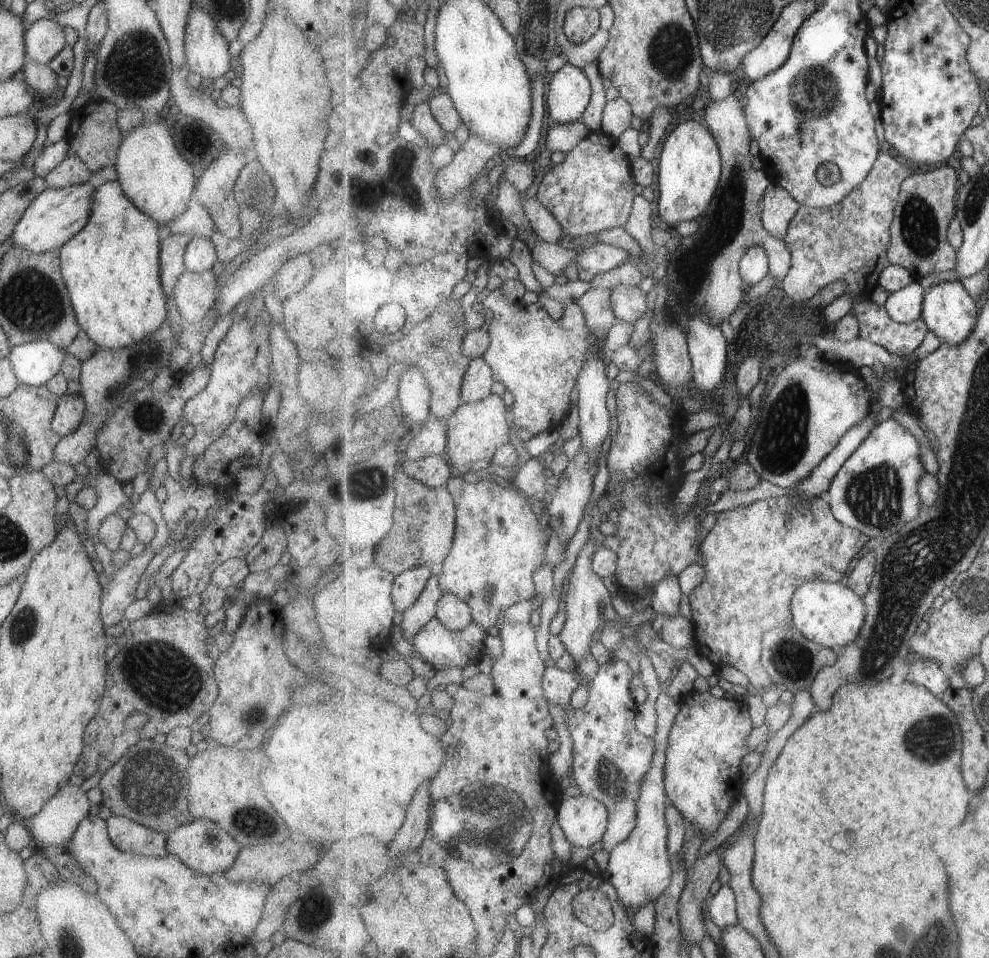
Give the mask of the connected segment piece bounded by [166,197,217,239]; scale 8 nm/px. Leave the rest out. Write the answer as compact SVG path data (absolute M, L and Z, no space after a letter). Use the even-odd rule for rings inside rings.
M195 197L188 202L186 212L170 220L166 226L174 235L192 234L194 237L208 239L214 234L214 230L217 230L208 210Z

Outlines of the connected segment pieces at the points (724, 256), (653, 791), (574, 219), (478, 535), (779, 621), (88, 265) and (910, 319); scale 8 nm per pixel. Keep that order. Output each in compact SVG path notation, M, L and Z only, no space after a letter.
M739 88L736 92L738 96L731 94L724 100L711 101L705 108L706 124L721 145L723 155L723 176L716 199L706 212L702 228L698 228L698 236L682 238L677 251L669 255L662 265L664 270L670 266L670 278L662 291L663 307L668 308L670 322L686 330L687 335L688 324L696 320L696 316L708 314L710 322L720 327L738 310L738 266L750 246L762 244L768 250L771 274L778 276L780 283L786 280L794 266L794 256L785 240L776 238L765 228L763 199L773 181L764 169L758 171L752 166L755 157L750 144L755 137L748 121L746 102L741 99Z
M664 693L657 700L657 714L659 721L654 750L652 770L642 778L642 794L638 798L638 826L630 834L630 838L618 844L611 851L609 871L606 876L618 886L620 900L624 906L645 907L648 902L658 901L662 894L670 888L673 882L673 860L669 852L670 822L668 822L669 795L666 783L667 753L670 747L670 736L683 708L683 700Z
M596 131L577 148L567 154L566 160L556 164L544 177L539 188L540 199L558 218L565 233L571 236L597 235L612 228L626 227L634 214L637 200L637 178L633 172L634 160L620 146L618 138L605 131Z
M455 475L447 485L457 504L457 534L454 548L439 569L440 584L444 594L454 592L464 598L473 608L473 618L484 630L490 630L500 618L500 614L512 608L514 604L531 601L537 594L537 584L534 574L544 564L548 556L548 534L528 498L522 496L519 488L504 488L496 482L483 480L480 483L470 484L458 475Z
M827 496L812 500L806 514L794 513L790 520L775 514L775 500L758 500L753 505L718 512L714 528L702 538L702 565L706 571L703 582L690 594L694 608L693 620L697 625L700 654L718 669L735 667L746 674L751 685L757 689L778 688L770 672L762 662L764 634L774 628L795 627L793 599L798 588L808 580L838 582L850 571L854 558L862 553L864 546L873 541L868 534L843 524L835 516Z
M104 181L92 194L88 224L59 250L60 269L81 331L98 349L117 351L150 336L167 319L168 300L160 282L160 224L134 206L118 181Z
M916 281L903 290L892 293L885 304L890 316L900 323L914 323L923 319L928 289Z

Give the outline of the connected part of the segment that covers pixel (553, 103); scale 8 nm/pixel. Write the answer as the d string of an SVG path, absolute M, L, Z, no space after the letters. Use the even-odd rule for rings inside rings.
M568 63L551 80L549 92L550 118L554 124L582 121L592 100L592 82L582 68Z

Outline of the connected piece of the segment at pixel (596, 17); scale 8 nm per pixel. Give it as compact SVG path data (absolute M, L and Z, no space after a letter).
M576 7L570 10L566 22L565 33L574 44L583 44L596 36L602 24L602 14L597 9Z

